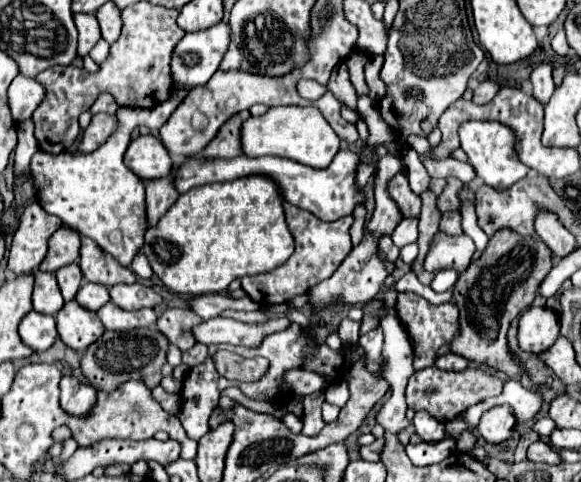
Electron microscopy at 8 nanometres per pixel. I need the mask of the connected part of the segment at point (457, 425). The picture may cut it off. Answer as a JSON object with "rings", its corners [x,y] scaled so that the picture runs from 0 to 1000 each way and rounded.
{"rings":[[[788,865],[788,869],[781,869],[781,873],[775,873],[775,878],[768,878],[768,894],[778,902],[781,913],[788,911],[792,898],[802,890],[807,894],[818,894],[819,888],[799,878],[792,865]]]}

